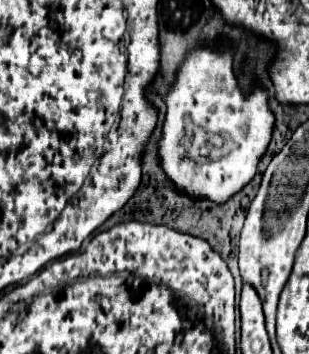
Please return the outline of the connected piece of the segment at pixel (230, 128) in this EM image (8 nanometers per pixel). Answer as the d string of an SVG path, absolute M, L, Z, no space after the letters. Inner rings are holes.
M196 49L190 51L184 59L180 71L176 73L176 81L166 97L166 121L164 121L164 137L158 143L160 147L160 159L166 175L172 179L178 191L190 195L190 197L202 197L210 199L214 203L228 201L234 193L240 191L256 173L256 163L266 151L274 127L274 115L268 109L268 95L262 89L254 89L250 93L242 93L238 87L236 73L232 69L232 53L220 51L212 53L208 49ZM196 131L206 133L204 147L200 149L202 157L208 157L212 149L218 151L216 159L190 159L190 139Z

